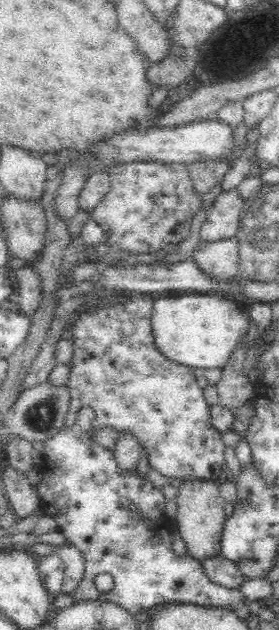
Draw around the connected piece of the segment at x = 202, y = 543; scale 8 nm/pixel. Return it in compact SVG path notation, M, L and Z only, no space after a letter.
M186 480L176 489L174 525L186 543L189 556L198 560L219 554L220 535L227 519L224 515L226 502L220 495L219 485L220 481Z

